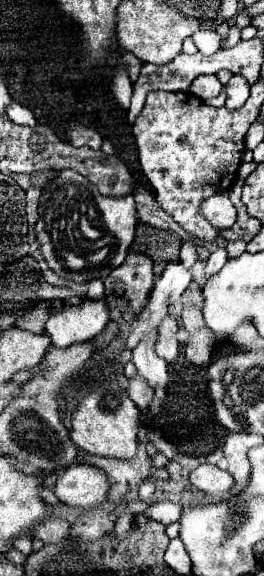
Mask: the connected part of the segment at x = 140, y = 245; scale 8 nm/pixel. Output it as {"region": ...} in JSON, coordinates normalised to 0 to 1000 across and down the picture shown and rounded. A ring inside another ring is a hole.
{"region":[[[523,389],[523,406],[500,434],[568,444],[583,451],[583,476],[591,483],[606,483],[629,458],[674,451],[682,427],[689,417],[659,403],[621,403],[553,389]]]}

